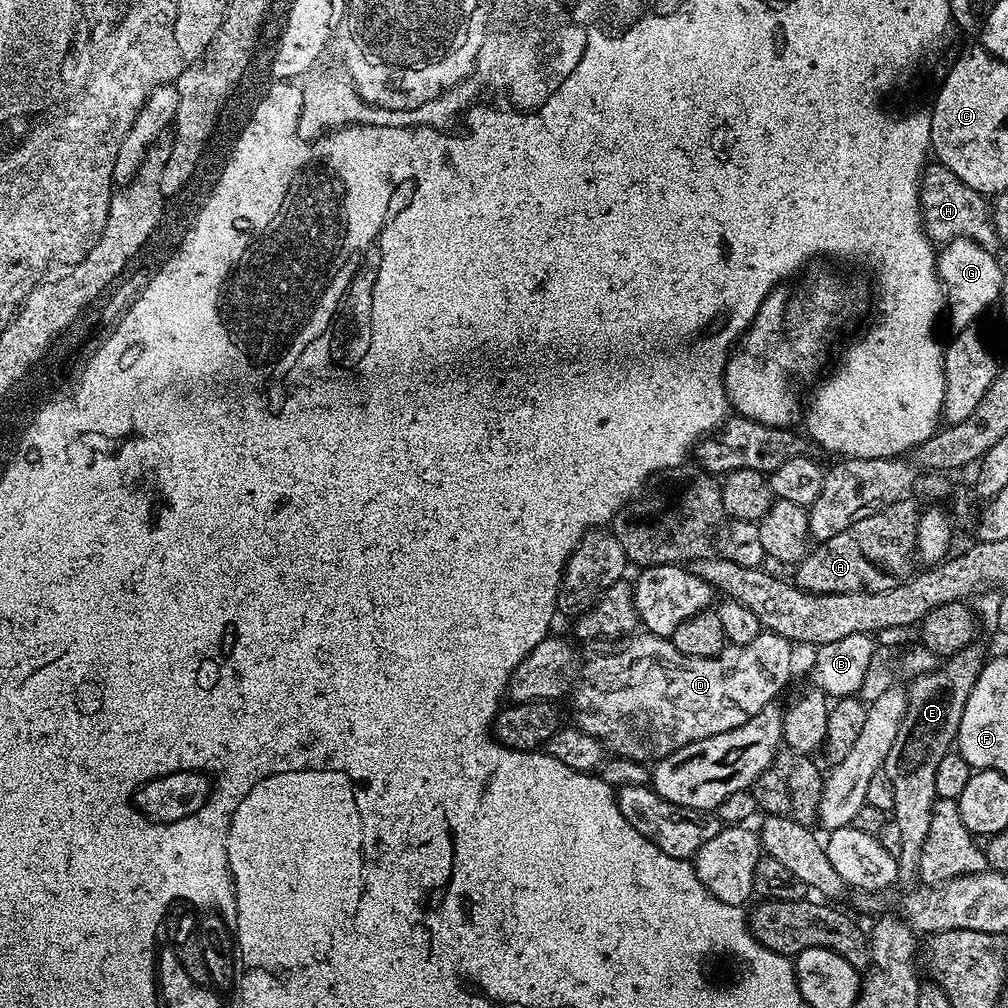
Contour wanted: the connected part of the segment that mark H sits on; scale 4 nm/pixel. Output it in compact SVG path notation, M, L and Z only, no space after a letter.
M939 162L929 163L920 174L920 219L928 239L936 246L943 246L957 238L973 240L987 249L997 243L992 210L985 193L966 186L962 178Z

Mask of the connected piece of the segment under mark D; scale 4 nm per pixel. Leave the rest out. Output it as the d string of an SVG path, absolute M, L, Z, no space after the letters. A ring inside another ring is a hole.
M647 630L637 631L635 634L623 637L611 645L609 652L600 652L597 656L592 656L583 661L582 671L571 689L572 696L572 716L575 727L585 734L599 740L609 753L617 757L624 757L630 760L641 762L655 762L670 753L675 752L683 744L689 744L702 738L710 738L714 734L722 734L726 730L734 730L738 726L745 724L752 716L757 716L768 704L773 703L780 690L787 684L788 678L792 674L792 648L793 641L782 638L773 632L762 630L758 638L754 638L749 644L728 644L716 656L687 656L682 654L673 646L671 639L663 636L656 636Z

